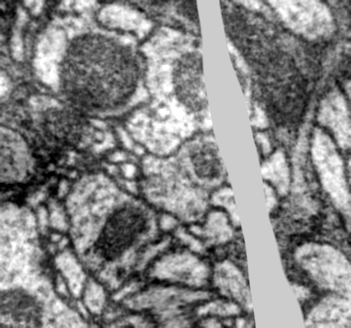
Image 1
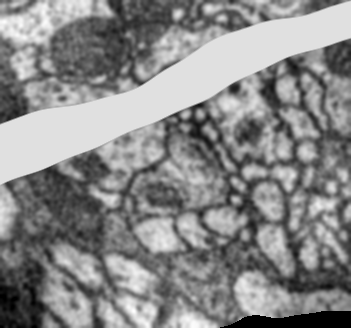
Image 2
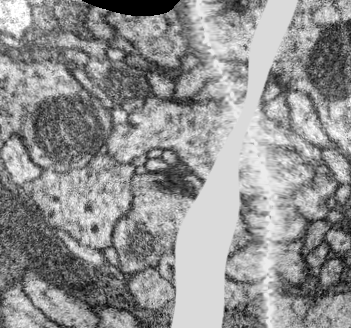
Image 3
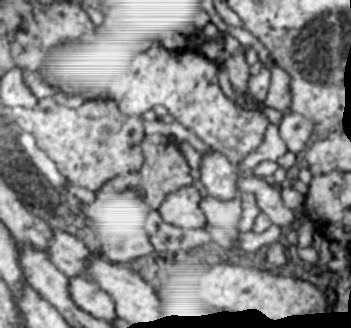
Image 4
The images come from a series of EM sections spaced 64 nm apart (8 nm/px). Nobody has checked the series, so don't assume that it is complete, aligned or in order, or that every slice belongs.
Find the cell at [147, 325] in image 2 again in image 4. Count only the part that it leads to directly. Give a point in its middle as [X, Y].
[92, 301]

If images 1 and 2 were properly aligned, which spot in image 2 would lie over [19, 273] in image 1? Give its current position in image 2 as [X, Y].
[296, 9]

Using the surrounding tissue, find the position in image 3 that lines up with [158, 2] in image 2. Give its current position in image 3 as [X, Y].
[133, 77]

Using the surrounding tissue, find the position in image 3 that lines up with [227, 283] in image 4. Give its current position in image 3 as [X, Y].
[284, 314]

